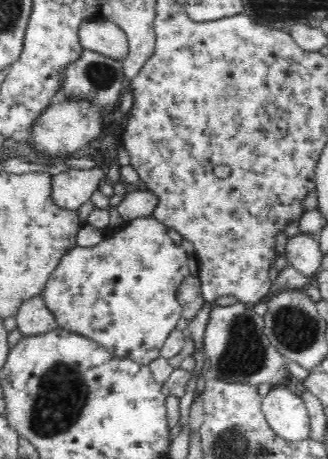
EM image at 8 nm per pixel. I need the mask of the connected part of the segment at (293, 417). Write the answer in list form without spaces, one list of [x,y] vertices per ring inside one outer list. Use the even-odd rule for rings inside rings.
[[[273,387],[263,396],[261,409],[269,427],[284,440],[311,438],[310,416],[302,396],[287,388]]]

